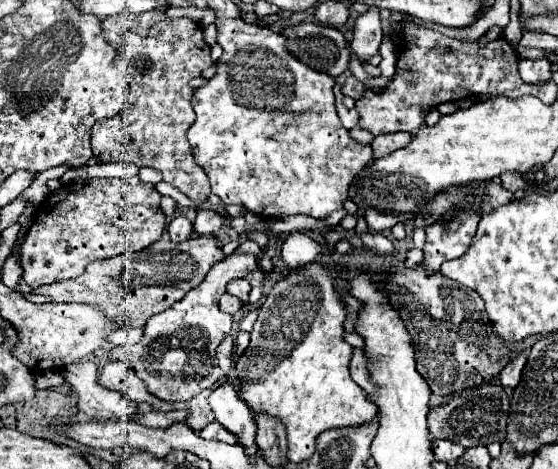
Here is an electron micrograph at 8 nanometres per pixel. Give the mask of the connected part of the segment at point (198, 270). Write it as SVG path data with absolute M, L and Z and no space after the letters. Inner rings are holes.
M195 236L183 244L171 244L171 240L161 238L141 252L119 254L115 258L91 262L81 276L39 286L33 292L51 296L54 303L93 304L97 308L103 308L105 316L111 320L115 318L117 324L141 328L139 320L171 308L191 288L199 286L207 276L209 268L219 260L225 260L225 254L215 244L213 236ZM111 286L117 286L119 294L111 296Z

